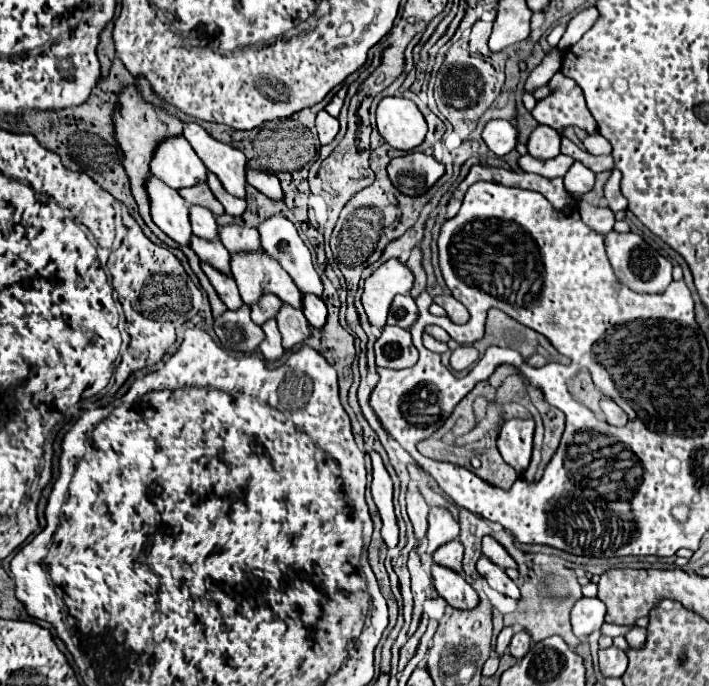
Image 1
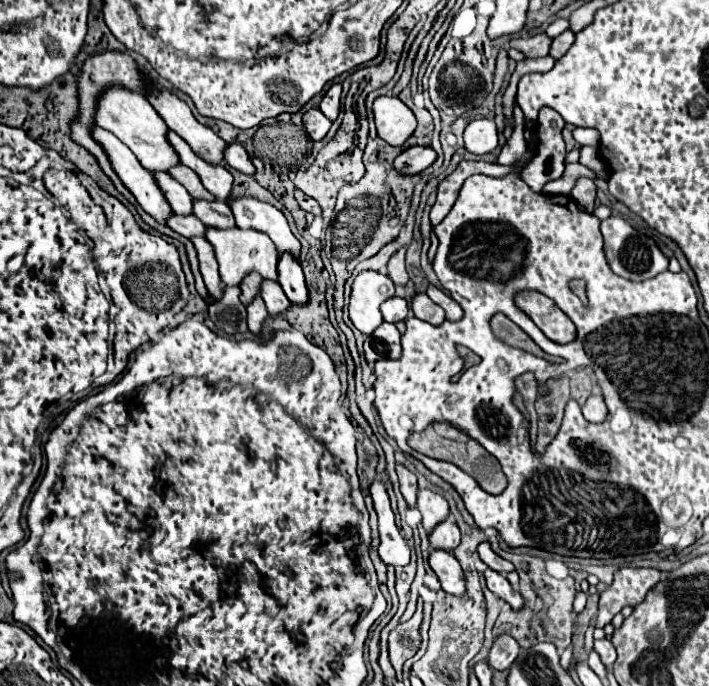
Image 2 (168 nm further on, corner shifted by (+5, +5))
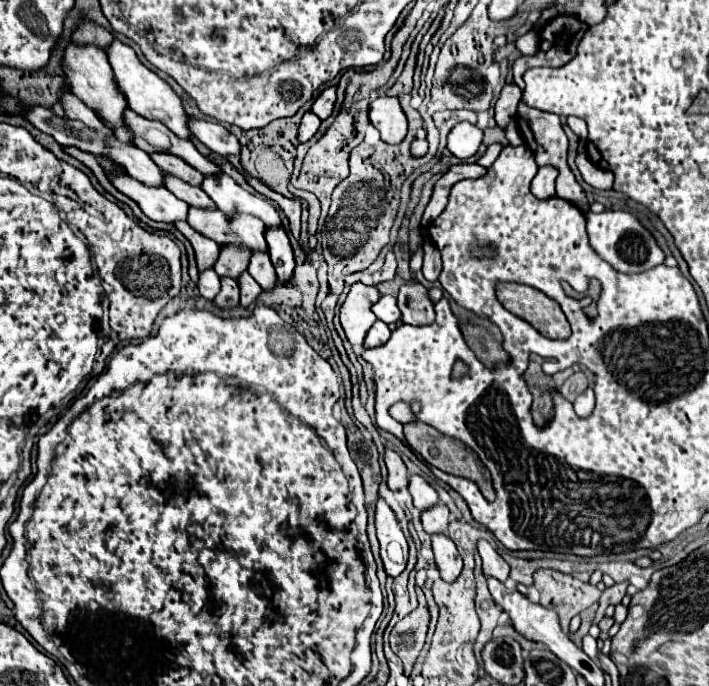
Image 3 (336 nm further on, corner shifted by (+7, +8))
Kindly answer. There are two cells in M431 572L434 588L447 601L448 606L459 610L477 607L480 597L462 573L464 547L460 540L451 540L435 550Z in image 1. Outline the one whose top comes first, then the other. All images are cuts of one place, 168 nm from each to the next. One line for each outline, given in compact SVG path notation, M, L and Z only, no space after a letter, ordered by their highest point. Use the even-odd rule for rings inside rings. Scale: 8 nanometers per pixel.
M458 539L447 541L442 547L435 550L432 558L434 563L462 573L462 561L464 558L463 543Z
M433 563L430 574L434 588L447 601L448 606L459 610L472 610L478 606L480 597L471 584L465 580L464 573Z

